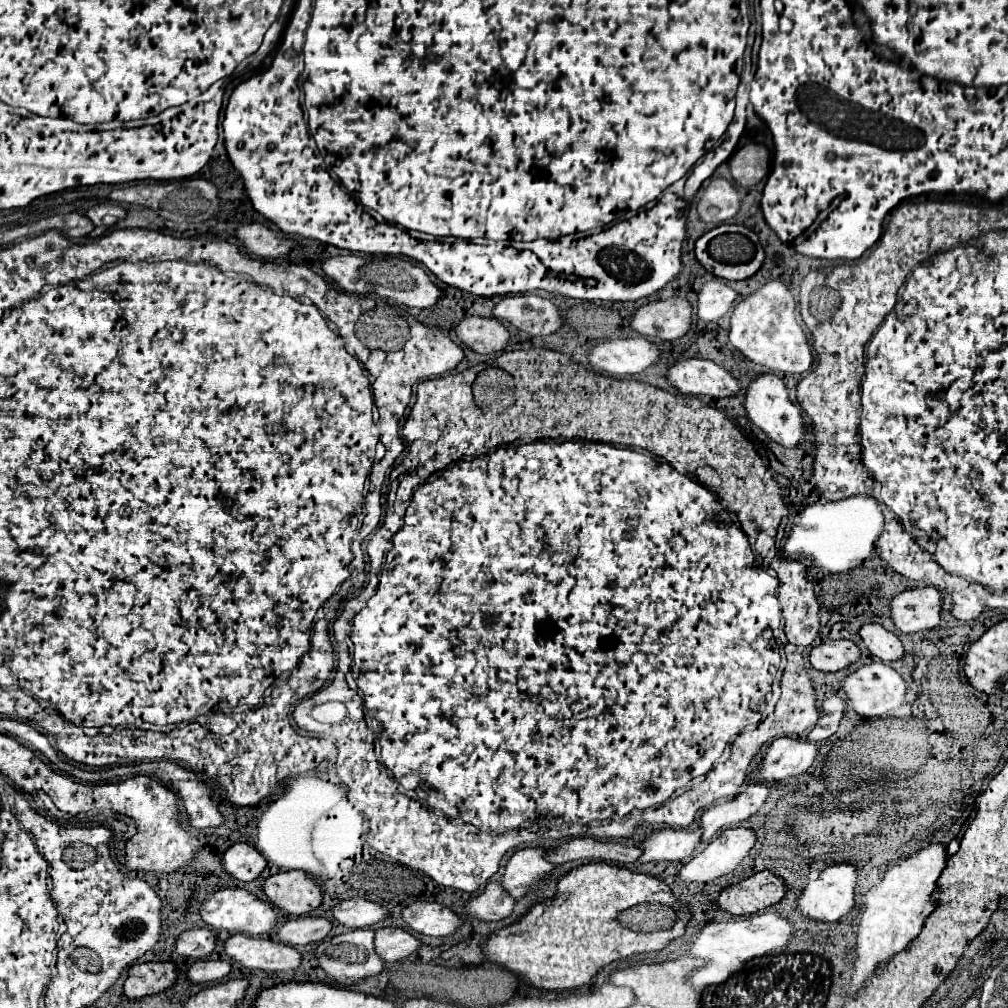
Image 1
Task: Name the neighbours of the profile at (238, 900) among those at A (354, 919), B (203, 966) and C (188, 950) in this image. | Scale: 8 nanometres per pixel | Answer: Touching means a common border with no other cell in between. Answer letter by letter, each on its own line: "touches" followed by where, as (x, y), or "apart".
A: apart
B: apart
C: touches (210, 929)

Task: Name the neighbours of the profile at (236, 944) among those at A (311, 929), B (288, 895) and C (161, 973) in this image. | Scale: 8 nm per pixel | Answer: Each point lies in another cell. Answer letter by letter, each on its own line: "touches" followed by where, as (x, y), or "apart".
A: touches (289, 944)
B: apart
C: apart

